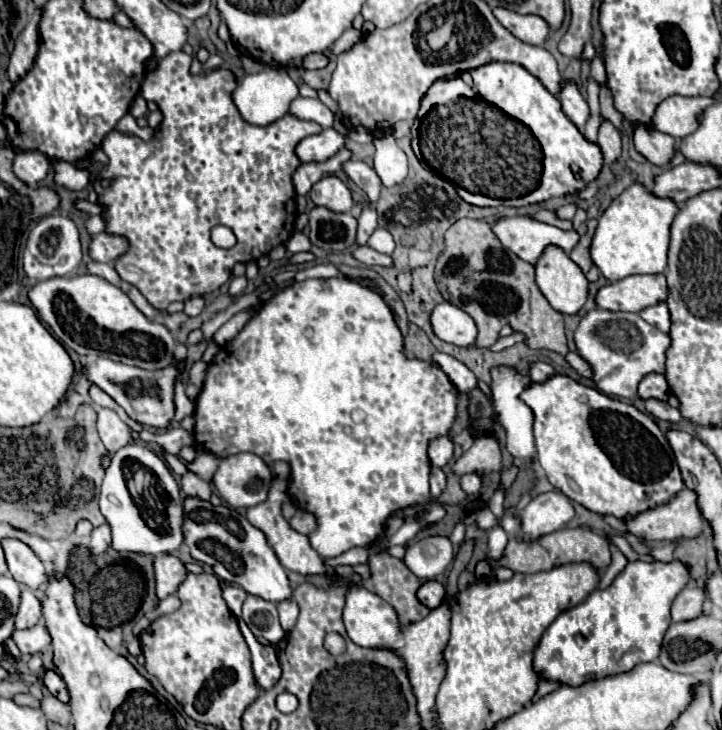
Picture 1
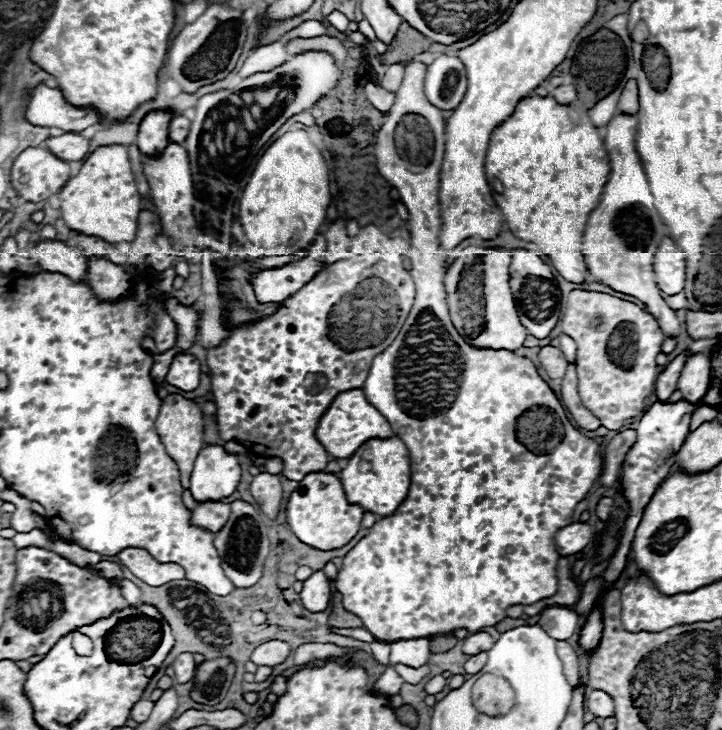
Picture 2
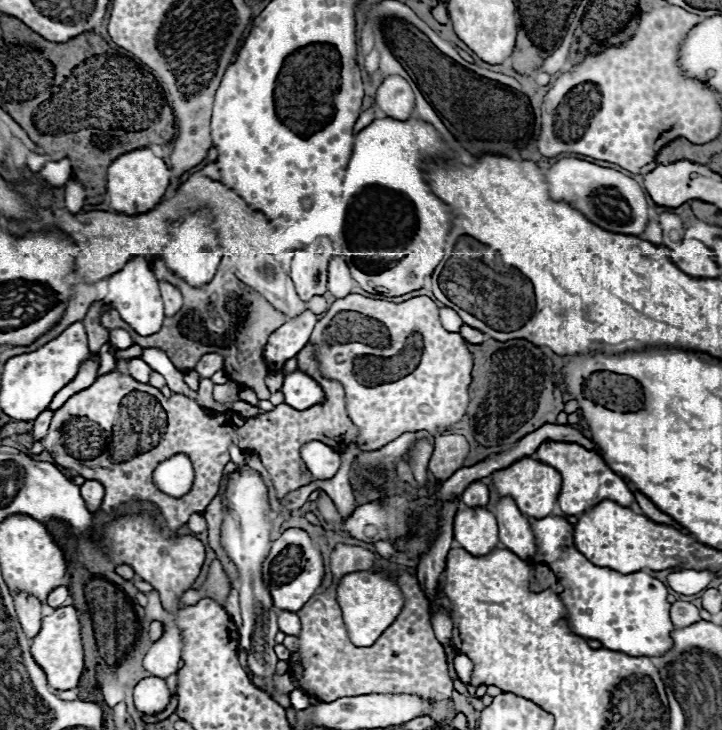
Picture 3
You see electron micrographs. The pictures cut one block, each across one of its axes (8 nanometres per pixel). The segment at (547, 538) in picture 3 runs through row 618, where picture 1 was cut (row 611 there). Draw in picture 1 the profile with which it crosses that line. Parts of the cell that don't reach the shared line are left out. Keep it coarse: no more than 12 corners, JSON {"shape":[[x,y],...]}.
{"shape":[[628,562],[544,632],[534,670],[580,686],[654,662],[684,562]]}

